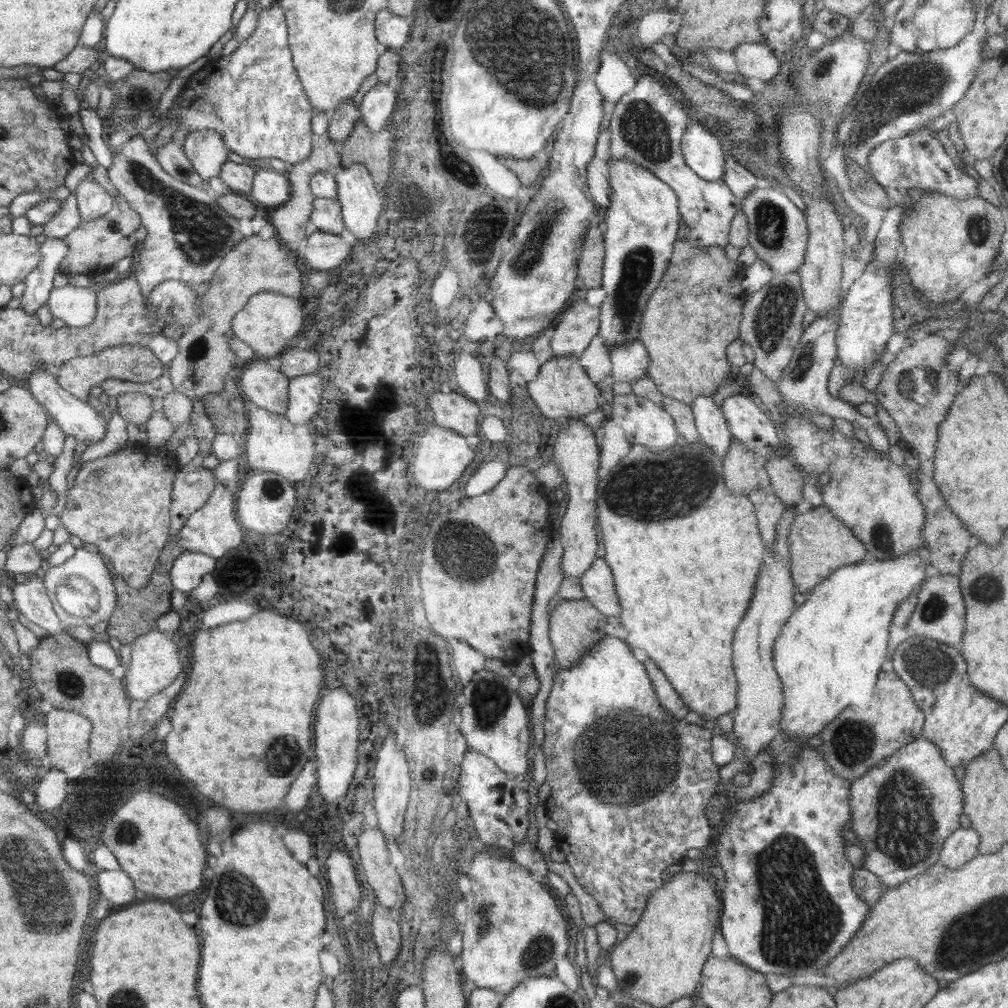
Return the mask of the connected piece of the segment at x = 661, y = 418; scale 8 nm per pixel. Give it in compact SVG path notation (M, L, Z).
M633 392L627 395L615 395L608 410L610 418L622 428L627 442L631 445L639 444L656 453L669 449L682 440L669 412L666 412L662 406Z

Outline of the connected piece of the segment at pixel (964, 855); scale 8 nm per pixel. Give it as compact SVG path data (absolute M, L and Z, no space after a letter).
M958 827L945 841L939 862L950 870L958 870L979 852L979 834L972 828Z

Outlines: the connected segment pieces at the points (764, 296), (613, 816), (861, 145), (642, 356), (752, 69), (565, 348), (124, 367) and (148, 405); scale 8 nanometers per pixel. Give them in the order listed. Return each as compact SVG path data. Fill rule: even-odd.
M797 272L773 276L766 286L758 289L758 292L747 295L741 314L739 340L751 346L755 356L753 365L761 370L768 380L778 380L793 357L794 348L797 348L804 334L802 320L806 310L801 278Z
M604 635L577 663L572 665L572 668L562 669L558 667L556 677L554 678L554 686L552 686L552 690L550 691L550 695L545 703L545 717L543 718L543 729L544 729L544 742L543 742L543 751L545 752L546 759L546 778L545 781L548 782L551 788L550 797L548 797L547 801L544 803L545 810L547 811L547 815L550 820L554 820L554 824L558 825L558 829L554 833L556 847L557 849L564 854L565 860L572 869L578 884L582 886L582 888L590 894L590 896L594 897L594 900L598 903L600 910L608 916L612 922L616 920L616 922L620 922L620 924L636 924L640 919L640 914L645 910L647 905L647 900L649 896L652 894L652 891L655 891L657 888L660 888L664 883L662 880L662 872L664 872L664 868L667 870L676 870L682 860L685 858L684 853L690 848L704 848L710 842L710 836L712 836L711 827L714 825L715 819L706 812L706 807L710 804L712 800L712 796L717 792L718 787L721 784L720 775L718 775L719 766L714 763L711 755L711 729L704 728L702 723L694 724L694 723L686 723L684 719L678 720L675 716L672 716L662 708L660 702L658 702L656 698L656 691L652 688L652 682L650 682L650 678L648 677L648 673L646 672L646 668L639 661L636 660L636 657L632 654L631 648L626 644L626 642L622 638L618 638L612 635ZM632 902L634 902L634 910L638 912L638 918L636 916L632 916Z
M973 30L966 36L964 36L964 38L962 38L962 40L960 40L960 42L952 48L934 50L925 52L924 54L902 51L895 58L888 59L884 64L882 64L872 77L870 86L868 86L868 89L865 92L864 96L861 99L856 100L856 102L852 104L852 112L850 112L850 114L846 116L846 120L843 119L838 126L837 140L843 150L843 157L845 162L851 162L851 160L853 160L854 162L858 162L859 166L861 166L864 170L869 171L868 156L870 156L871 150L874 147L878 146L881 142L886 142L886 140L894 140L898 137L903 137L908 135L909 133L915 132L919 128L928 125L936 117L943 116L945 112L948 112L948 110L952 110L953 106L965 95L965 92L968 90L968 87L970 86L970 83L972 82L972 79L974 78L978 67L983 63L984 59L982 59L981 50L982 45L988 38L988 35L988 32L982 33L981 35L980 32Z
M637 340L631 343L616 345L609 352L614 382L627 382L632 384L641 376L647 374L650 366L650 357L645 346Z
M742 43L732 53L737 72L746 79L770 80L780 72L779 57L765 44Z
M584 299L572 303L554 328L550 343L556 356L579 357L599 334L599 307L590 306Z
M118 344L107 347L90 356L78 356L67 360L59 370L55 370L58 384L73 394L78 400L92 401L89 393L92 386L99 386L108 378L121 378L136 383L152 383L162 372L160 359L147 347L138 344Z
M128 392L117 397L117 411L127 423L134 426L146 424L150 415L159 409L159 401L142 394L141 392Z

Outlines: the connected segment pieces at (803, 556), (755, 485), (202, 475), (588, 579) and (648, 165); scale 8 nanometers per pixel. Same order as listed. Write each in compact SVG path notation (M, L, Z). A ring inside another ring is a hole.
M824 504L797 513L789 532L791 577L797 592L809 594L837 568L863 561L870 556L863 542Z
M734 438L723 458L723 478L730 492L742 496L752 490L768 489L771 484L756 455Z
M197 461L180 467L174 477L171 490L170 539L178 541L179 530L193 512L202 508L216 485L213 473Z
M598 557L579 578L585 600L590 601L606 617L618 617L621 604L615 589L611 568Z
M644 75L637 80L634 88L624 94L616 103L609 124L610 154L616 160L630 159L632 163L646 168L647 171L665 182L676 194L680 218L686 225L689 234L688 238L684 238L684 240L691 242L693 247L699 249L714 245L724 248L729 244L730 223L734 216L741 211L741 200L729 190L723 180L704 180L685 163L681 153L681 140L689 120L682 104L674 101L668 89L652 75Z

